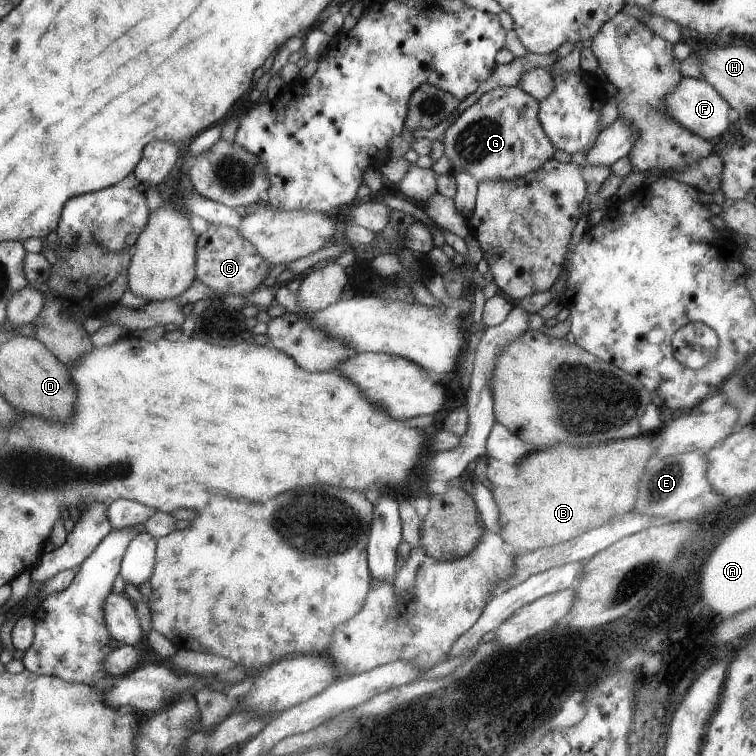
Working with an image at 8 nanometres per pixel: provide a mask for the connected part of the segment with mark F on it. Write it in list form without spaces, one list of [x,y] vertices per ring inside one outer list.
[[[684,77],[680,84],[667,96],[667,113],[676,121],[703,139],[717,139],[722,136],[728,122],[730,103],[716,90],[715,86],[704,80]]]

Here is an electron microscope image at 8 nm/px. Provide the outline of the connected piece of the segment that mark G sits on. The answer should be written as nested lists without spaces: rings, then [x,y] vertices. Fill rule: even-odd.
[[[518,86],[498,87],[480,96],[470,108],[456,116],[456,120],[442,134],[444,153],[453,165],[453,171],[469,173],[480,183],[484,180],[518,180],[540,169],[552,159],[557,149],[539,122],[539,102]]]

